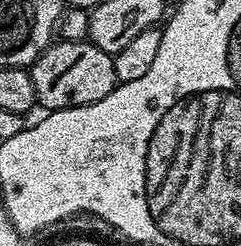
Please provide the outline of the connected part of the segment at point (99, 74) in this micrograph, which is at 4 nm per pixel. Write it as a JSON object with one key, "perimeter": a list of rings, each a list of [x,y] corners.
{"perimeter":[[[66,39],[54,41],[28,68],[35,85],[38,104],[49,111],[62,111],[68,107],[86,107],[95,101],[103,101],[107,93],[117,86],[113,56],[103,53],[94,43],[72,43]]]}

